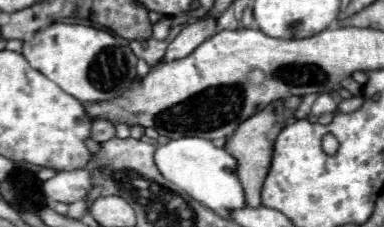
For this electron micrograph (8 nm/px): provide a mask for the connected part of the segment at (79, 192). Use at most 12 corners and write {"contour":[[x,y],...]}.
{"contour":[[85,168],[57,172],[43,182],[49,200],[77,202],[91,190]]}

